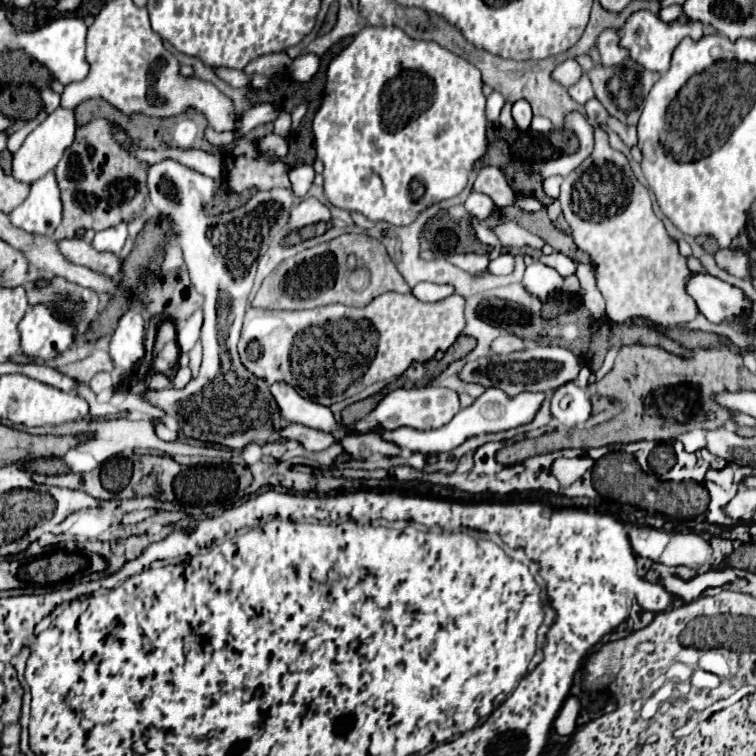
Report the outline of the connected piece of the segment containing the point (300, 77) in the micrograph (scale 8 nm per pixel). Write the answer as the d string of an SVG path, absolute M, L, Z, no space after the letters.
M312 53L302 54L293 60L289 70L295 81L307 82L318 71L318 57Z

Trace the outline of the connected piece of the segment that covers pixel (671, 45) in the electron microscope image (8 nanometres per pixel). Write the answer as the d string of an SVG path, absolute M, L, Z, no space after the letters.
M646 9L632 13L624 25L628 25L628 29L632 29L632 33L636 33L636 45L632 45L632 57L636 57L636 63L648 71L658 71L658 73L664 73L670 67L672 51L678 47L678 43L684 37L692 37L694 41L698 41L702 37L700 21L688 21L688 17L682 15L672 23L664 23L656 13L650 13Z

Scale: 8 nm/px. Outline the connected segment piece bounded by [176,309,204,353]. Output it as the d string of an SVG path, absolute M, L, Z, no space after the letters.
M198 309L186 323L178 325L178 337L176 337L176 341L178 341L182 353L188 353L194 347L194 343L200 339L202 321L204 321L204 315L202 315L202 309Z

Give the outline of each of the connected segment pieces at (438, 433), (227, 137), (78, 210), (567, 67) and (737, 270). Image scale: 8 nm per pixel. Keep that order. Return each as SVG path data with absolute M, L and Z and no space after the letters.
M486 389L486 393L482 393L470 407L462 409L448 425L440 427L440 429L430 429L430 431L418 431L412 427L398 427L398 429L378 429L378 435L384 437L386 441L402 447L402 449L410 449L410 451L418 451L424 455L430 453L446 453L456 449L458 445L462 445L468 437L474 435L484 435L484 433L498 433L498 431L508 431L520 425L526 425L534 419L534 415L538 413L542 401L546 399L544 393L520 393L516 397L508 397L504 391L500 389Z
M206 127L204 137L208 137L208 141L212 145L216 145L216 147L228 147L234 141L234 135L232 133L216 133L212 127Z
M92 119L90 123L80 125L76 129L76 141L72 141L72 145L64 151L62 161L56 165L56 177L62 191L62 203L64 203L64 221L56 229L54 239L56 235L58 239L72 239L74 231L80 227L102 231L118 225L120 221L132 223L138 215L144 213L146 197L148 197L148 185L146 185L148 165L138 161L124 145L120 145L114 139L114 127L116 125L108 119Z
M572 59L560 63L560 65L552 71L552 79L554 79L556 83L560 83L562 87L574 85L580 77L582 77L582 69L580 69L580 65L578 65L576 61L572 61Z
M720 249L714 255L716 263L720 269L736 275L736 277L750 277L748 275L748 255L742 251L732 251L732 249Z

